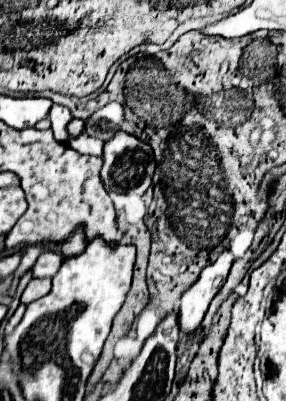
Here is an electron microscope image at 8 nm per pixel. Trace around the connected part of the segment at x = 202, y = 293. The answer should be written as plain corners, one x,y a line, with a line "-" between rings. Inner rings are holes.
225,248
213,264
201,270
197,282
185,290
185,294
181,296
181,308
179,308
181,330
185,330
187,334
193,334
195,328
201,324
213,296
225,284
225,278
229,274
233,260
235,260
233,252

